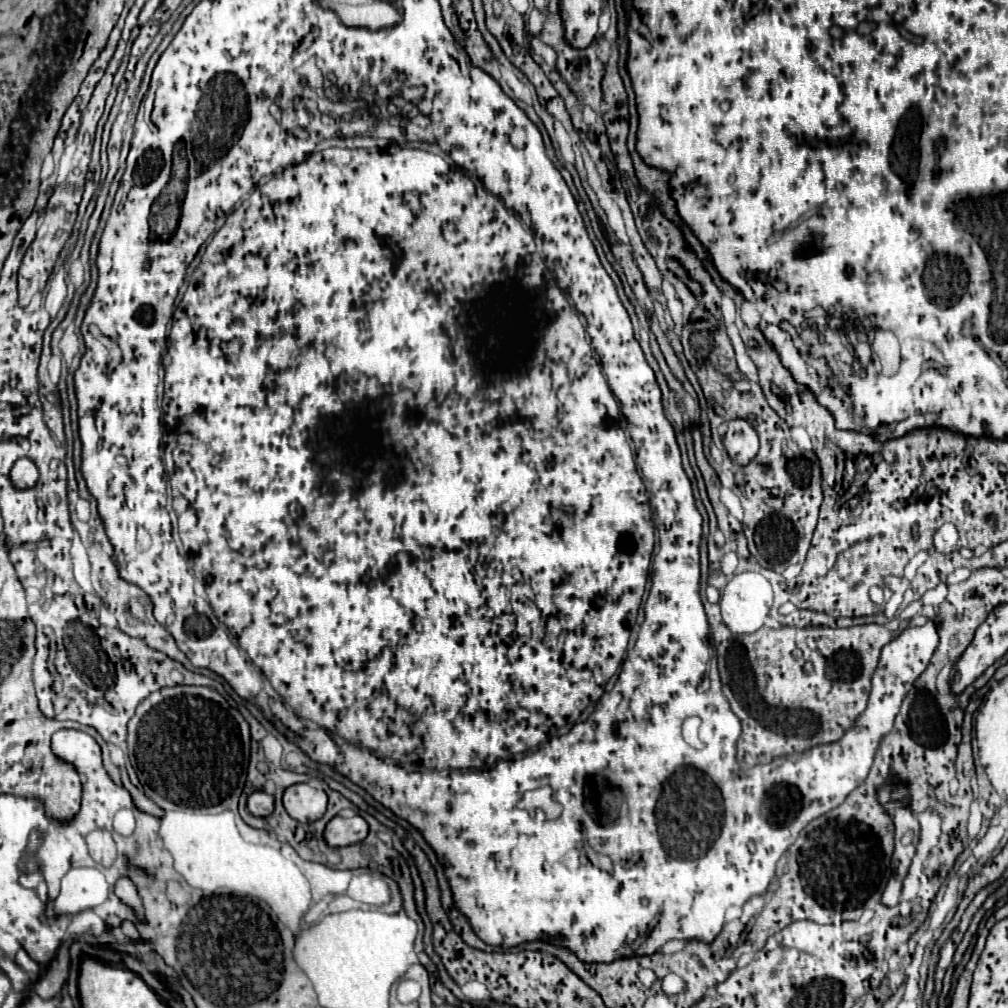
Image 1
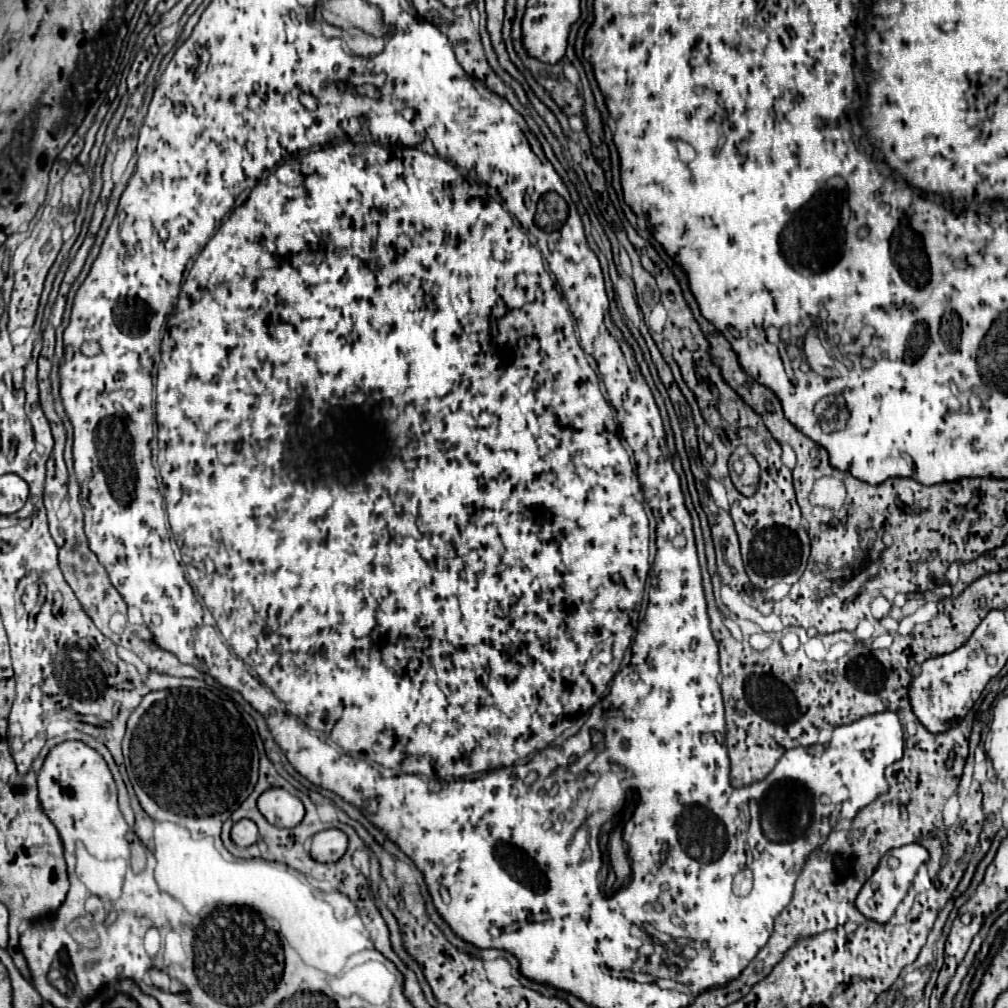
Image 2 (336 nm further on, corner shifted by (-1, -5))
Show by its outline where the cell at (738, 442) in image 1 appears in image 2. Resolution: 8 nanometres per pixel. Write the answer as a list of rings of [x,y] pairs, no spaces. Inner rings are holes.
[[[751,453],[739,457],[739,455],[733,455],[731,461],[739,459],[743,465],[745,465],[745,471],[741,475],[737,475],[731,467],[731,479],[733,479],[733,485],[737,487],[737,491],[745,497],[751,497],[755,491],[757,491],[757,485],[759,485],[759,465],[755,461],[755,457]]]

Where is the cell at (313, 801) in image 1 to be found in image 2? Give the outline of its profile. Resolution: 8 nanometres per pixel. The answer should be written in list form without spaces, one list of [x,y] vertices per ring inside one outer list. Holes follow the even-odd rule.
[[[267,789],[257,799],[259,813],[275,827],[295,827],[303,821],[303,803],[285,789]]]

